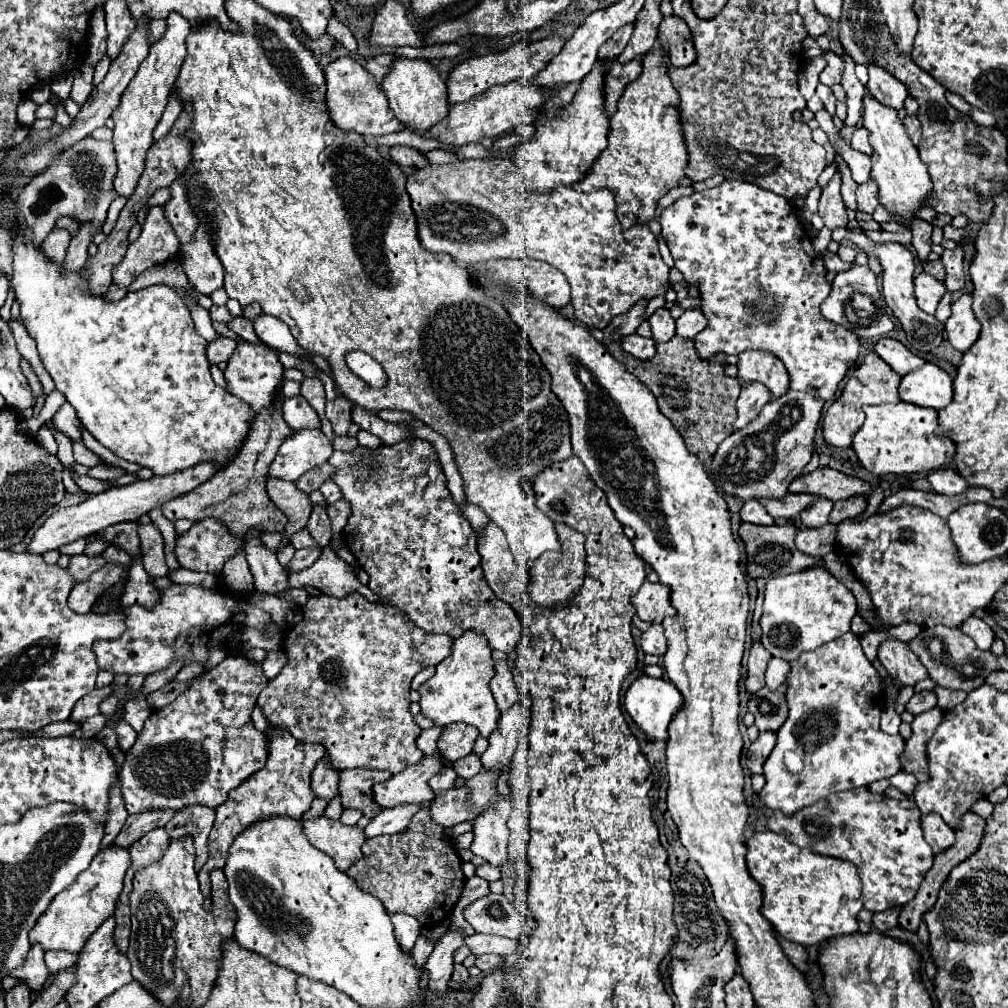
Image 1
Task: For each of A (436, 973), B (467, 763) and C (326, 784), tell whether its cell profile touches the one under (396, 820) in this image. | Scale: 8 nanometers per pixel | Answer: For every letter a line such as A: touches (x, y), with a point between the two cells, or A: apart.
A: apart
B: apart
C: apart

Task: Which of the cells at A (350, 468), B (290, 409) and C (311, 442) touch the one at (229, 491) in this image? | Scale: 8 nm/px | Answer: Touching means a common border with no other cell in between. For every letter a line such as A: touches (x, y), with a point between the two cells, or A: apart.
A: apart
B: touches (285, 420)
C: touches (276, 455)

